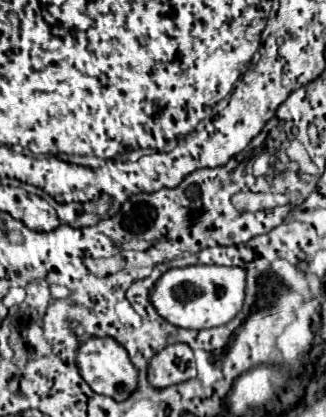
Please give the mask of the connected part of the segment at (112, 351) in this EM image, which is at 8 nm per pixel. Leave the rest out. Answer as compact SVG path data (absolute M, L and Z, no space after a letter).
M90 336L84 342L80 342L80 346L76 350L76 366L78 366L80 376L86 380L86 384L96 394L104 394L104 396L110 396L114 400L126 400L132 394L132 390L136 388L136 376L138 376L138 372L132 366L126 348L120 346L110 336L106 336L106 338Z

